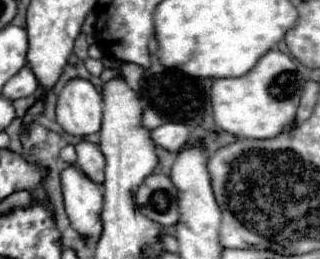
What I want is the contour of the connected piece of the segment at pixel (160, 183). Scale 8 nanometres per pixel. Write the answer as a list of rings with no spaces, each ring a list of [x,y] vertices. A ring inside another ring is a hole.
[[[148,175],[148,179],[144,179],[144,183],[134,191],[132,201],[142,215],[152,219],[152,223],[160,223],[168,229],[178,221],[176,189],[166,175]]]

